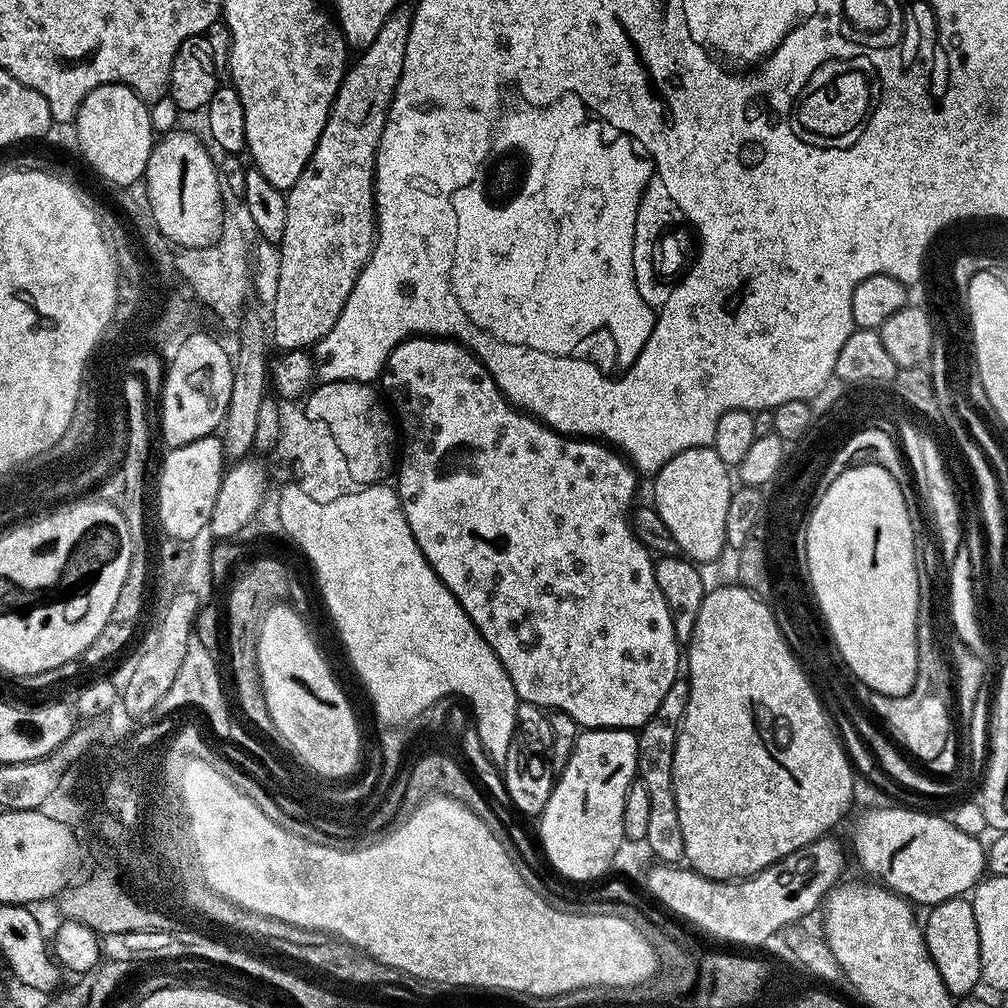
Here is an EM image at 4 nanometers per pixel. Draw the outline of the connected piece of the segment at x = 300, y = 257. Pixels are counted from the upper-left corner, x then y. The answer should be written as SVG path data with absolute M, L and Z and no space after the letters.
M401 6L392 11L390 18L378 32L378 38L349 63L338 94L332 103L322 138L310 154L310 162L298 174L298 182L287 189L285 195L285 233L278 245L280 269L274 275L275 292L270 299L272 322L270 340L284 352L296 349L308 350L320 343L320 339L338 322L350 290L358 283L358 274L366 266L376 248L376 151L382 138L382 130L388 121L388 111L402 78L402 62L406 62L406 42L412 25L413 9Z

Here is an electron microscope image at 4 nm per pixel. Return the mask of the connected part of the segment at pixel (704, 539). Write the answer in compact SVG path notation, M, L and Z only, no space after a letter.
M710 446L686 450L674 458L670 458L670 462L666 462L666 466L662 466L660 471L655 473L654 480L656 480L656 485L653 486L652 492L656 495L656 501L654 501L656 513L662 518L662 522L666 522L670 534L674 534L680 552L700 566L705 566L704 564L718 559L723 552L726 552L728 542L726 510L730 510L730 498L734 491L734 483L732 484L734 476L729 465L724 464L722 458L718 458L716 451Z

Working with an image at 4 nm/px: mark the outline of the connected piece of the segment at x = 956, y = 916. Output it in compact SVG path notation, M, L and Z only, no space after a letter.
M963 899L947 900L935 905L923 925L924 939L928 941L928 952L938 966L944 984L953 997L967 997L980 979L980 951L978 950L978 926L974 926L970 908Z

